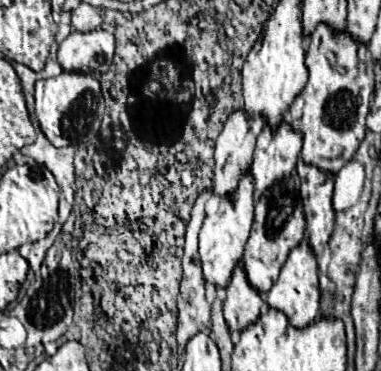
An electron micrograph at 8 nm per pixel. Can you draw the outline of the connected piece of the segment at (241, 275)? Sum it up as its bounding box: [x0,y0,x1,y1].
[223,261,263,331]

